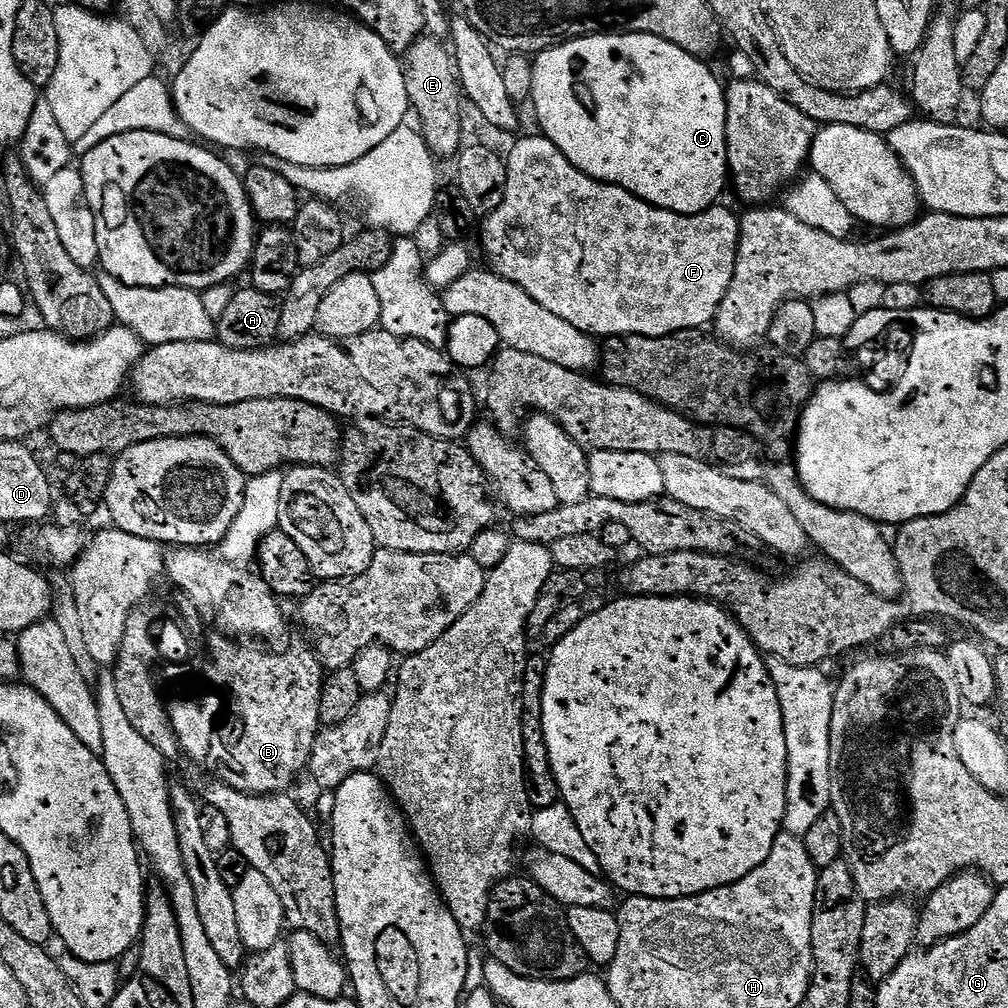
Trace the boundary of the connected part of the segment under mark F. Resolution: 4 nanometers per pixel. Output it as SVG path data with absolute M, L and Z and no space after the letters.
M535 134L536 136L524 136L520 141L513 143L506 152L506 159L508 162L508 181L506 182L506 198L502 198L502 206L498 206L498 210L487 213L483 217L484 229L481 230L480 236L484 239L484 252L488 255L491 271L496 272L500 276L506 278L522 286L524 290L536 302L542 306L546 306L546 310L550 310L552 314L558 314L558 318L565 319L566 322L570 322L572 326L578 326L583 332L587 332L589 336L593 338L623 338L625 336L669 336L675 332L681 332L687 328L693 330L703 329L705 326L711 325L716 318L716 312L720 309L720 303L722 298L726 298L726 290L730 290L730 282L734 278L734 270L736 269L736 251L738 250L738 242L740 241L740 216L737 213L732 213L728 208L720 208L721 206L713 206L707 208L705 212L699 212L693 216L687 216L686 214L678 214L677 212L671 212L665 208L659 208L654 206L650 202L646 202L642 198L638 198L630 190L620 188L616 184L604 184L601 180L596 180L593 176L587 176L582 170L578 170L578 166L574 166L570 162L570 158L566 158L566 154L562 154L562 150L558 150L558 146L554 146L554 142L550 142L548 137L543 134Z

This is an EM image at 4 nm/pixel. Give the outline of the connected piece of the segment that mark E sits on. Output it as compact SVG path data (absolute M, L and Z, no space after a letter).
M425 34L412 43L406 53L404 77L411 111L420 115L418 128L428 148L437 158L452 158L459 153L462 142L462 118L459 117L462 101L460 72L449 45L439 44L436 40L439 39Z

